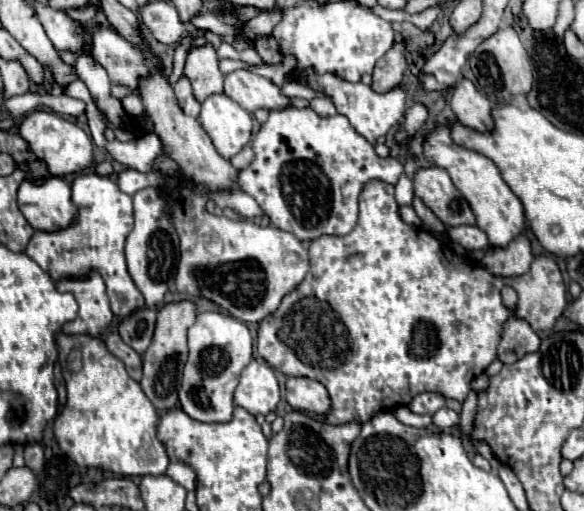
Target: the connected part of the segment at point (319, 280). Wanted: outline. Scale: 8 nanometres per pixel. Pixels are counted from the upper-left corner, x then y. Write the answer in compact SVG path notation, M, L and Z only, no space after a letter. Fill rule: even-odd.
M372 179L362 189L360 215L358 215L358 225L354 227L354 231L350 231L344 237L322 235L322 237L310 241L308 255L310 255L310 271L304 277L304 281L294 289L298 299L294 299L292 305L286 303L286 299L284 299L282 307L276 313L268 315L260 323L260 329L258 329L260 331L260 343L256 345L256 349L258 349L258 355L268 365L278 369L280 373L284 373L288 377L292 375L292 377L308 377L308 379L320 381L328 389L330 399L332 399L332 409L326 417L328 423L332 423L332 425L342 425L342 423L360 423L362 425L362 423L366 423L366 419L372 419L376 413L392 411L400 405L404 407L416 395L426 393L426 391L436 391L436 393L442 393L448 399L456 399L456 401L462 403L466 399L468 391L470 391L472 379L482 375L484 369L494 361L494 353L496 353L498 343L502 339L502 327L510 317L518 317L518 319L528 321L534 331L550 331L554 327L556 319L566 309L566 287L564 287L564 281L562 281L562 273L560 273L560 269L558 269L558 265L552 257L538 255L538 257L534 257L534 261L530 265L530 271L526 275L520 275L520 277L514 277L514 279L498 279L498 275L490 275L490 271L486 271L486 267L482 267L480 263L468 259L466 255L454 253L448 245L440 243L436 237L432 237L422 227L414 227L414 225L404 223L402 217L400 217L400 211L398 211L398 203L394 199L394 187L390 183L382 183L380 179ZM506 285L514 287L516 293L518 293L518 305L516 305L514 311L510 311L502 301L502 287L506 287ZM414 331L438 331L438 333L416 337Z

